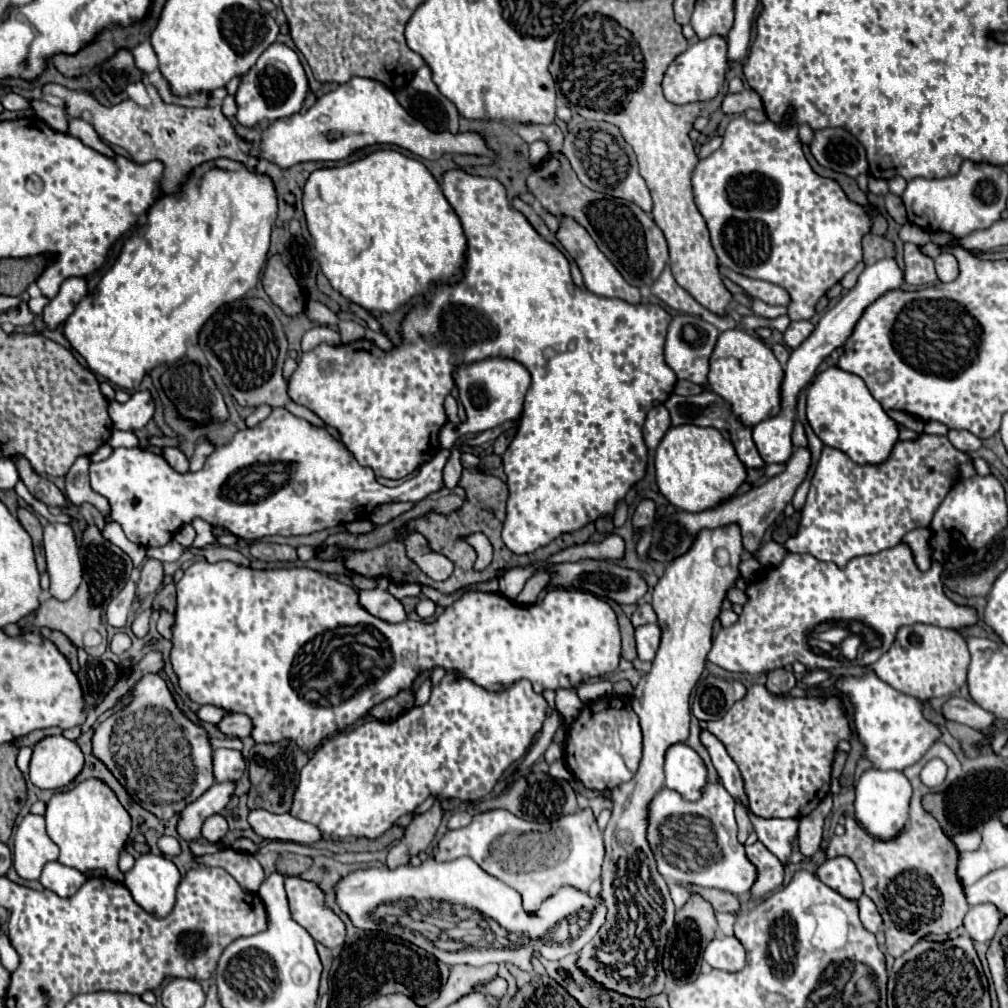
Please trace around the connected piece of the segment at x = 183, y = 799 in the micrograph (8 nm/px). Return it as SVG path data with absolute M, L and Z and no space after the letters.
M144 674L132 686L132 700L120 712L102 720L92 736L92 754L106 764L106 768L114 774L114 778L126 788L130 798L140 804L144 810L152 812L154 816L168 820L172 814L180 814L190 802L200 798L212 784L212 744L208 732L184 716L184 712L176 706L172 692L168 690L166 682L158 674Z

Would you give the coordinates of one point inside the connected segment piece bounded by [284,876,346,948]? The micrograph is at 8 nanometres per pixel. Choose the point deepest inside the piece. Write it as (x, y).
(306, 899)

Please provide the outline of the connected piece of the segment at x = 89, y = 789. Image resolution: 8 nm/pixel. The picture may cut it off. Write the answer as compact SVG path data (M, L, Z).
M86 780L82 784L78 784L76 788L72 790L66 790L66 792L58 792L50 798L50 802L46 804L46 830L48 830L48 836L52 838L52 842L60 848L60 858L58 862L64 864L64 866L70 866L70 868L76 868L80 872L88 872L88 870L96 870L96 868L102 868L102 870L108 870L108 876L116 882L122 882L124 880L124 874L118 870L118 856L130 836L130 816L126 812L126 808L118 802L116 794L100 780Z

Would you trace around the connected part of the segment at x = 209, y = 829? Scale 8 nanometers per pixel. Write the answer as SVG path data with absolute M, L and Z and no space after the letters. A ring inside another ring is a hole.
M220 814L206 818L202 824L202 838L210 844L220 842L226 836L226 832L228 832L228 824L226 824L224 816L220 816Z

